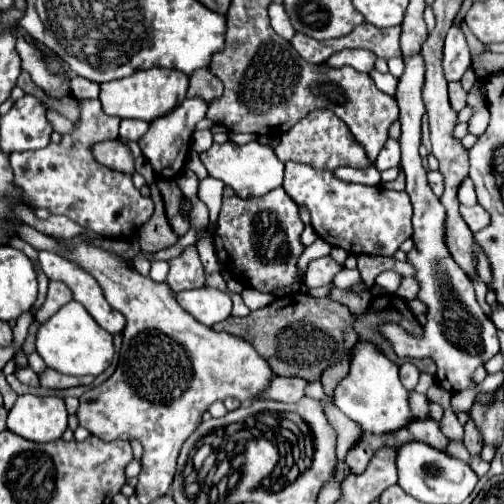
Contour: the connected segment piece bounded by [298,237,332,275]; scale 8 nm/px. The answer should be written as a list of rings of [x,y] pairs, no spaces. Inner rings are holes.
[[[317,238],[317,240],[306,247],[303,253],[300,255],[298,259],[298,268],[299,274],[303,275],[307,269],[307,266],[311,260],[329,255],[331,252],[332,246],[329,245],[322,238]]]

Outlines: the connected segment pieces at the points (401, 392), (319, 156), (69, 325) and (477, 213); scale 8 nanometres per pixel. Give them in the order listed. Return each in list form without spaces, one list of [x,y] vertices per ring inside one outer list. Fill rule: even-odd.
[[[361,340],[355,344],[349,358],[349,372],[333,390],[333,404],[345,412],[353,422],[357,422],[363,430],[373,434],[395,432],[407,426],[413,416],[407,404],[409,392],[403,388],[399,380],[399,366],[391,362],[373,342]]]
[[[313,110],[309,116],[305,116],[303,120],[299,120],[287,134],[281,136],[275,154],[285,162],[285,160],[297,160],[303,164],[309,164],[313,168],[327,168],[327,170],[335,170],[339,166],[351,166],[351,168],[367,168],[367,154],[361,148],[361,144],[357,144],[357,140],[353,140],[353,134],[349,132],[349,128],[345,128],[345,124],[327,110]]]
[[[69,302],[39,328],[37,352],[49,368],[61,374],[99,376],[109,368],[113,360],[113,336],[99,328],[99,324],[89,316],[89,312],[81,304]]]
[[[459,206],[459,212],[461,212],[461,218],[465,220],[465,224],[469,226],[471,232],[479,232],[481,228],[485,228],[489,224],[489,214],[479,206]]]

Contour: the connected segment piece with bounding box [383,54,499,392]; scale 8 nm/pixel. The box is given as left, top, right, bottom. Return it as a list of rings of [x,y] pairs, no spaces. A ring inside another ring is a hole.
[[[421,54],[405,56],[405,70],[399,76],[395,100],[399,104],[401,122],[401,168],[407,176],[407,194],[413,204],[413,244],[417,254],[407,254],[407,262],[415,268],[415,280],[419,284],[417,298],[427,306],[427,326],[421,338],[409,336],[397,324],[385,324],[383,334],[389,338],[393,350],[399,356],[421,358],[429,356],[437,364],[437,380],[441,388],[449,392],[459,392],[471,388],[471,374],[477,366],[485,364],[489,358],[499,354],[497,328],[481,310],[475,298],[475,288],[465,272],[455,264],[453,256],[445,248],[445,208],[433,194],[427,182],[427,170],[423,168],[419,146],[421,146],[421,116],[425,114],[425,104],[421,98],[425,66]]]

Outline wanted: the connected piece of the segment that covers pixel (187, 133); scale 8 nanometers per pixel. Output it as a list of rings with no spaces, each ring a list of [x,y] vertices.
[[[191,98],[191,100],[183,100],[183,104],[179,104],[167,116],[161,116],[149,124],[149,130],[139,140],[139,146],[141,146],[145,160],[153,166],[153,172],[159,180],[171,180],[171,178],[175,178],[175,174],[179,170],[183,170],[185,158],[191,148],[191,134],[195,130],[195,124],[205,118],[205,112],[207,112],[205,102]]]

